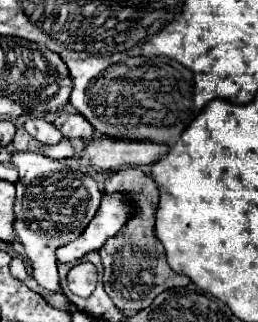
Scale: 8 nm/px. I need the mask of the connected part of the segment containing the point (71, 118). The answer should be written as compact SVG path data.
M61 113L55 121L57 129L67 137L67 139L73 139L73 137L83 137L83 139L91 139L93 135L93 125L89 121L85 121L85 117L81 117L79 113Z

